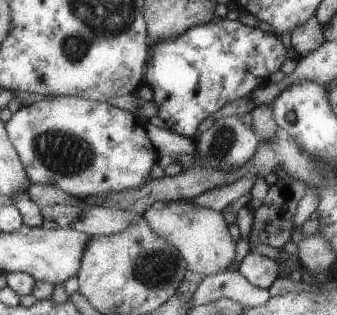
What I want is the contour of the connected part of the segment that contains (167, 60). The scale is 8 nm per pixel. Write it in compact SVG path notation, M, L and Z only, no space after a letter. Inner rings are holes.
M220 18L218 22L195 23L179 36L151 45L143 83L152 90L157 115L167 124L167 128L181 136L195 139L199 134L197 128L205 118L228 102L249 97L257 87L269 81L269 76L280 69L286 58L289 58L287 49L272 33L248 27L240 21Z

